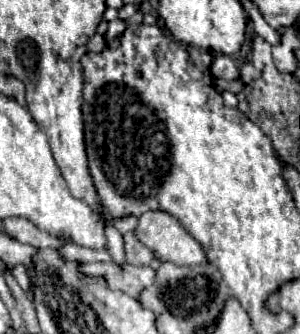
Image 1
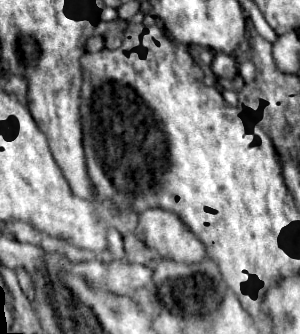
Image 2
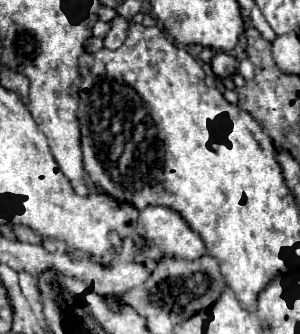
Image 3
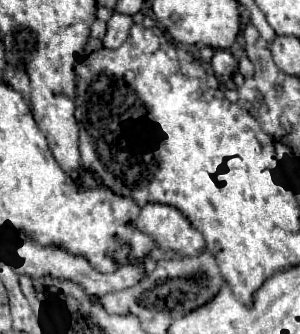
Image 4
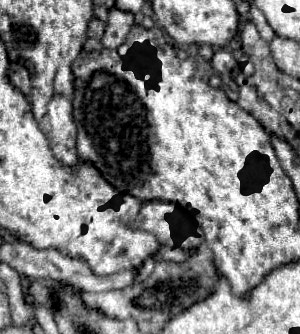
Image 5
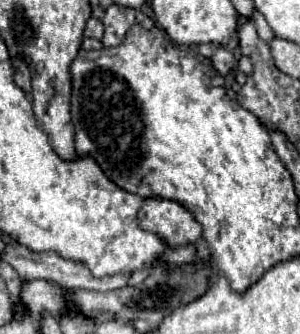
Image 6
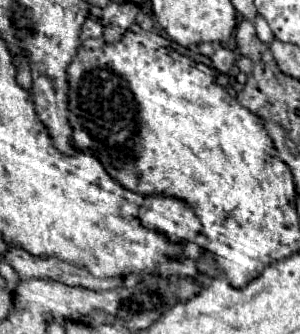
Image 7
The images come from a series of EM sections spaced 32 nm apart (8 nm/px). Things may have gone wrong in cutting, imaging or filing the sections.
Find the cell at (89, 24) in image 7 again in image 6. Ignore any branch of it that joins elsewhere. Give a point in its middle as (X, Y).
(95, 29)

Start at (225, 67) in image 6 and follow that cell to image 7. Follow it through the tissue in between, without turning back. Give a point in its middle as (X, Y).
(223, 59)

